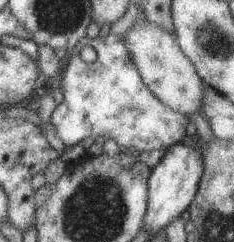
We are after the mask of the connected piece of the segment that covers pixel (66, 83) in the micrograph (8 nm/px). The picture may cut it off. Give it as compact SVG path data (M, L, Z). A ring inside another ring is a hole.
M110 32L103 37L81 37L72 48L67 48L67 52L60 83L63 102L50 116L55 134L67 147L94 136L101 141L113 138L118 146L143 152L168 149L187 136L189 117L169 108L151 92L119 35ZM83 46L93 46L96 50L94 62L86 63L79 57Z

